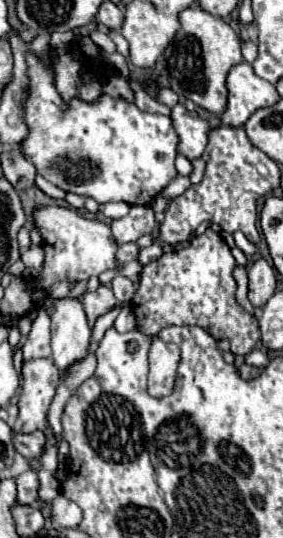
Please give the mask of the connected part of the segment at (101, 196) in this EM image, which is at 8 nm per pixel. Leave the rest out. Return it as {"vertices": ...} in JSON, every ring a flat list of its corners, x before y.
{"vertices":[[29,55,27,65,31,79,31,91,25,101,29,137,21,143,21,151,35,163,37,173,41,173,47,181,61,187,63,191,93,197,97,203,125,201,129,205,151,205,155,195,161,193,161,189,177,175,177,133,173,131,171,119,165,115,139,111,135,105,129,105,123,99,111,99,109,95,101,95,95,103,73,99,71,107,61,111,61,95,55,89,51,67,43,65,37,55]]}

